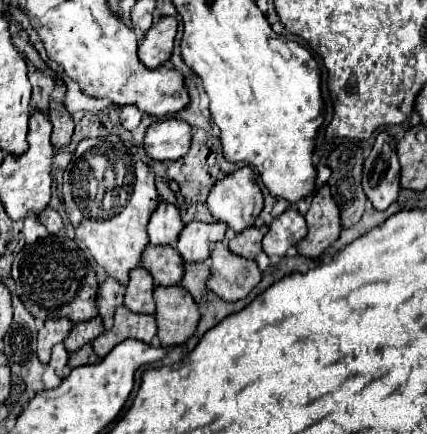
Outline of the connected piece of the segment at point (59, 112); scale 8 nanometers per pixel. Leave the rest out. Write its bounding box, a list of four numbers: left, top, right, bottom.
[49,102,73,148]

